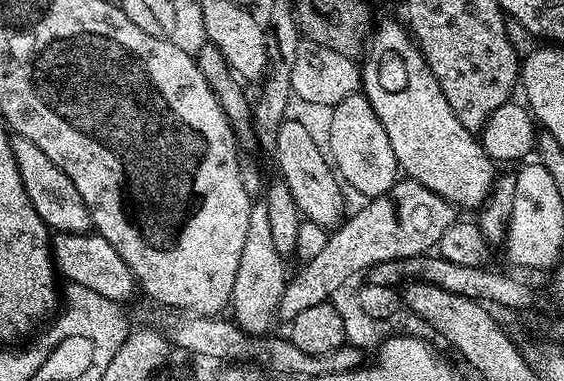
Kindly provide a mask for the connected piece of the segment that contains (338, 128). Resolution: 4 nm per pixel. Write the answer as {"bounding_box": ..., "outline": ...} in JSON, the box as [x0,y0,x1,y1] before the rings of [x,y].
{"bounding_box":[326,93,398,197],"outline":[[[363,93],[343,99],[337,107],[331,108],[328,119],[328,143],[326,151],[338,172],[339,178],[348,183],[364,197],[384,195],[398,178],[394,149],[390,149],[390,137],[378,121],[378,113]]]}

